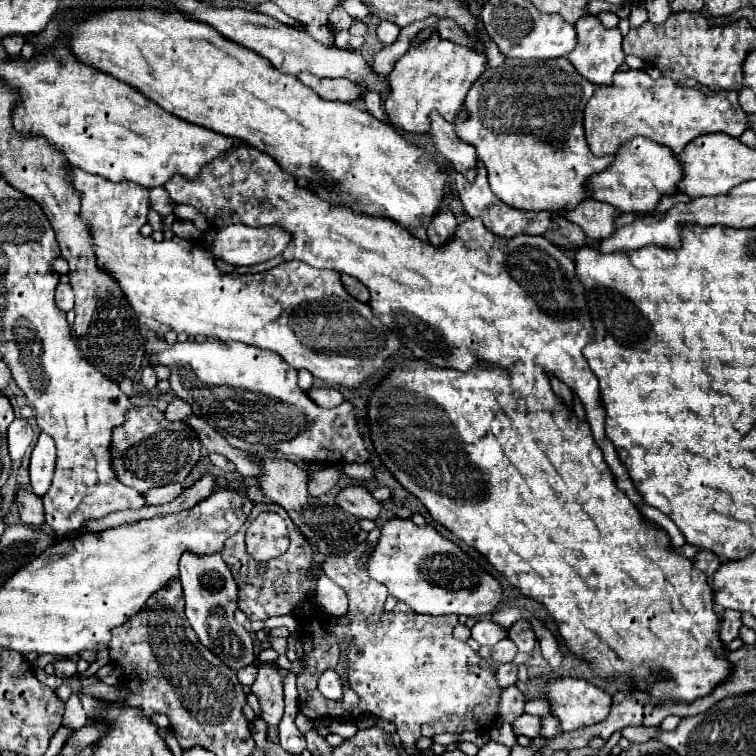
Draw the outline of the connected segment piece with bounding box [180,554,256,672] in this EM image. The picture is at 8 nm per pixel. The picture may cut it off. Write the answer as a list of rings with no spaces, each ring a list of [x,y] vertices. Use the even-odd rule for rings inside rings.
[[[184,554],[180,558],[180,582],[186,598],[186,618],[200,642],[222,658],[222,662],[234,672],[254,664],[256,652],[252,636],[234,620],[234,612],[238,608],[238,586],[222,556],[214,554],[210,558],[194,558],[194,554]]]

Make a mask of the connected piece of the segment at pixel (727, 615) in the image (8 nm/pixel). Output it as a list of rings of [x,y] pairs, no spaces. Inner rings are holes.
[[[724,610],[724,622],[720,626],[720,640],[724,644],[730,644],[734,638],[738,638],[740,626],[742,626],[740,614],[734,610]]]

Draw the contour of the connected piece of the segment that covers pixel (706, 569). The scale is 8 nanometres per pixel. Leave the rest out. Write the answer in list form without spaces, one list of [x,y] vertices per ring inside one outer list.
[[[698,550],[696,558],[692,560],[692,566],[696,570],[702,570],[708,578],[712,578],[714,572],[722,566],[722,562],[718,560],[718,556],[714,552],[710,552],[710,550]]]

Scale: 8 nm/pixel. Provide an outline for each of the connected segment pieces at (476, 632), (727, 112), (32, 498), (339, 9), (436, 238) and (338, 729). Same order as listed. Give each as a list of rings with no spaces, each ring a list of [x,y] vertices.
[[[480,620],[472,626],[472,638],[480,646],[496,646],[502,638],[508,636],[508,628],[496,624],[494,620]]]
[[[628,70],[628,72],[616,72],[614,82],[610,86],[600,84],[596,86],[596,92],[588,100],[584,108],[584,130],[586,130],[586,140],[594,156],[608,156],[616,154],[622,144],[636,136],[650,138],[652,142],[668,146],[674,154],[680,154],[682,148],[686,148],[688,142],[702,134],[710,132],[724,132],[728,136],[740,138],[740,134],[748,128],[748,116],[742,112],[738,104],[738,92],[734,90],[718,90],[713,92],[708,88],[692,88],[686,86],[686,82],[674,82],[670,78],[658,78],[652,80],[644,70]]]
[[[19,490],[16,494],[18,509],[22,524],[28,524],[36,530],[44,526],[44,504],[42,498],[28,492],[28,490]]]
[[[336,4],[334,10],[328,14],[328,24],[330,24],[330,30],[332,30],[334,34],[338,34],[338,32],[350,28],[352,18],[346,14],[346,11],[340,4]]]
[[[452,212],[438,214],[438,218],[434,218],[434,226],[430,226],[430,230],[428,230],[430,244],[436,248],[444,246],[446,242],[452,240],[452,236],[456,234],[456,228],[458,228],[458,222]]]
[[[338,718],[338,720],[330,722],[330,732],[338,734],[342,738],[352,738],[358,732],[358,728],[356,728],[356,724],[352,720],[340,720]]]

